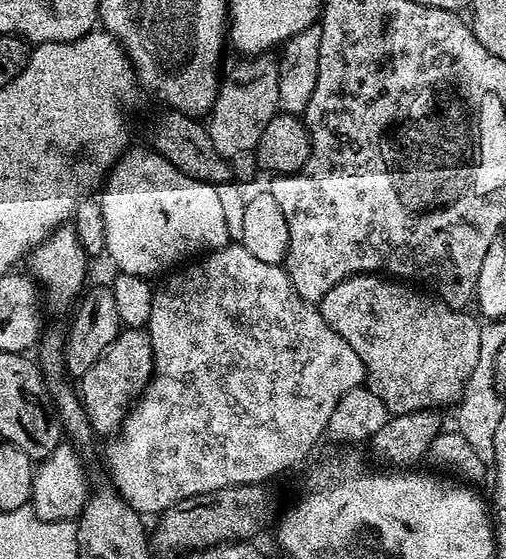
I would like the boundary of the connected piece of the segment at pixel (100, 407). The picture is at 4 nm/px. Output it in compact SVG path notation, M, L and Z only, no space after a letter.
M121 328L114 343L110 343L110 347L102 355L102 359L98 359L98 363L94 363L94 367L90 367L90 371L86 371L86 375L78 379L78 396L84 404L93 434L112 435L119 430L130 406L148 386L153 367L154 351L147 328Z

